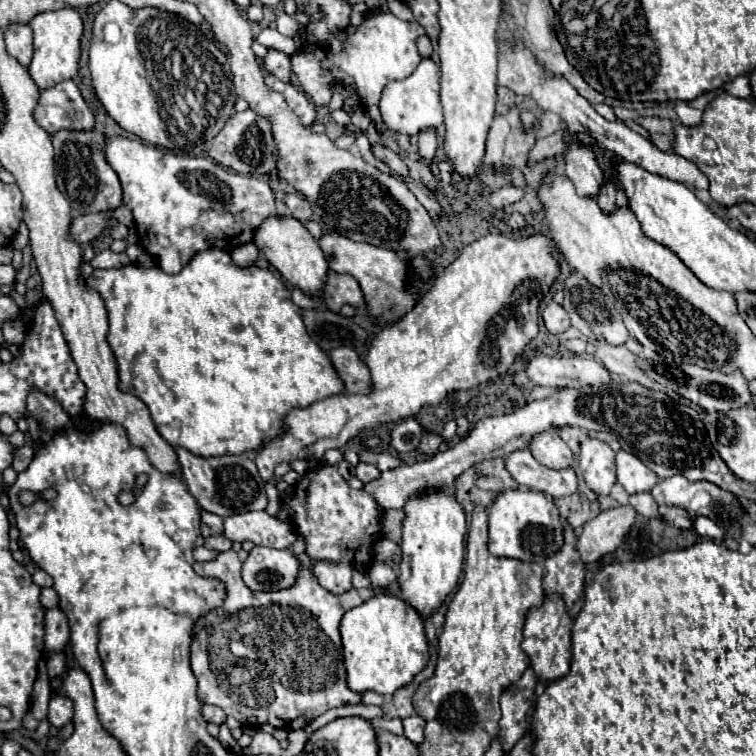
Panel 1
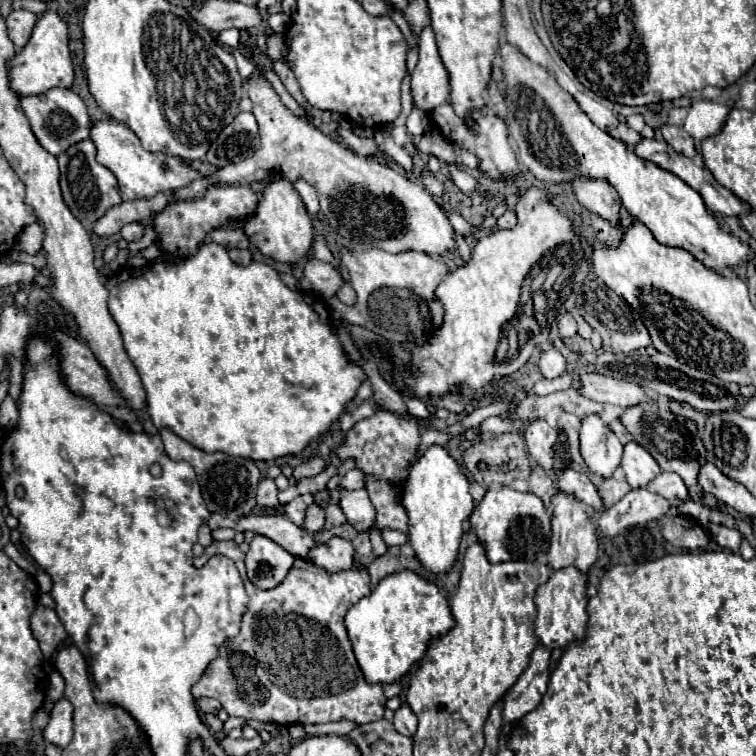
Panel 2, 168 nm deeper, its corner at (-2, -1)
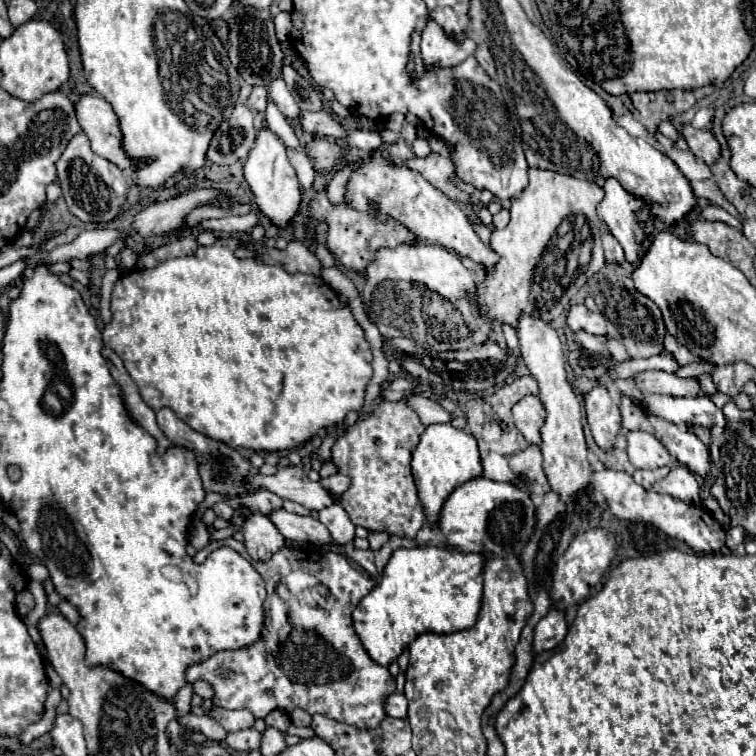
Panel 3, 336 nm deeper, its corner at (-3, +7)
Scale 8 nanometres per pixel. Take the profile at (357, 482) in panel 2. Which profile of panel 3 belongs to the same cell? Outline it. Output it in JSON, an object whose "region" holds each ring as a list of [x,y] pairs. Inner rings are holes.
{"region":[[[335,473],[335,475],[331,475],[331,477],[327,477],[327,479],[321,479],[319,481],[323,487],[325,487],[325,491],[329,491],[333,497],[339,497],[347,487],[349,487],[349,477],[347,475],[343,475],[343,473]]]}

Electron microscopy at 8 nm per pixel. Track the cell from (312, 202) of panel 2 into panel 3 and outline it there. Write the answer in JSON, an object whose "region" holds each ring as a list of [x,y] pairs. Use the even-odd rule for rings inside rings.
{"region":[[[299,149],[289,151],[289,163],[293,165],[293,169],[295,169],[295,173],[297,173],[297,177],[299,177],[301,185],[303,185],[303,187],[307,187],[307,189],[311,189],[311,187],[313,187],[315,171],[313,171],[313,167],[311,167],[311,163],[309,163],[307,155],[305,155],[303,151],[299,151]]]}

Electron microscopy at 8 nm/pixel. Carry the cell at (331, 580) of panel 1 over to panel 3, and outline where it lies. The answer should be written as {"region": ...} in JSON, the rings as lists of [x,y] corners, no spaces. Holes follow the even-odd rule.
{"region":[[[333,503],[333,505],[325,507],[325,509],[321,509],[319,511],[319,521],[331,531],[333,541],[337,545],[345,545],[345,543],[353,541],[355,525],[351,523],[347,511],[339,503]]]}

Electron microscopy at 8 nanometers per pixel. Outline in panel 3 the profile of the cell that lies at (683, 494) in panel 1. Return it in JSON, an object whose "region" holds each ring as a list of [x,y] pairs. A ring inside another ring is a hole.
{"region":[[[657,467],[657,469],[651,469],[651,471],[635,471],[633,473],[633,479],[643,485],[645,489],[649,489],[653,483],[665,479],[665,475],[669,473],[669,467]]]}

